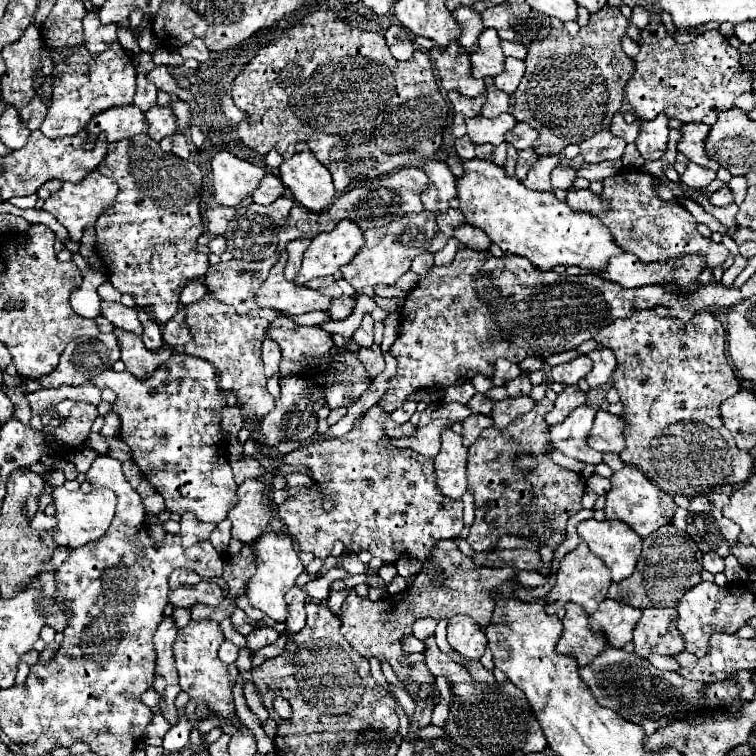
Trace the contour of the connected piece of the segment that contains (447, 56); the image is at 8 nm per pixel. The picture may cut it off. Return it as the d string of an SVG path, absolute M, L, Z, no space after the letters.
M451 43L443 53L431 51L437 79L445 91L459 91L461 95L475 97L485 91L485 81L471 75L471 61L467 53L459 51L457 43Z

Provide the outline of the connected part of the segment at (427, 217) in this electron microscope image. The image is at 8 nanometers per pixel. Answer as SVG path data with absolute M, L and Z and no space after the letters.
M423 211L419 215L405 215L403 219L395 219L393 223L379 229L367 229L363 233L365 243L357 251L355 259L351 259L351 263L341 267L343 279L355 289L373 287L377 283L393 285L401 275L409 271L413 257L429 247L435 233L437 233L435 215L431 215L431 211Z

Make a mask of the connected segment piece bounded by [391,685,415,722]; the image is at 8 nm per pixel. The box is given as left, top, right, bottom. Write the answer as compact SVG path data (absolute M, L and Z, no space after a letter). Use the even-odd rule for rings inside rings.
M391 685L391 690L393 691L396 700L404 707L404 711L408 716L409 722L412 720L412 713L415 710L415 704L413 699L409 694L395 685Z

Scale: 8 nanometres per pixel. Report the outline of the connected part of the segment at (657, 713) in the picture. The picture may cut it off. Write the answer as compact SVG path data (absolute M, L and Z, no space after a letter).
M623 649L603 651L603 655L595 657L587 667L579 669L579 677L601 707L613 709L619 717L641 725L645 735L653 735L653 731L665 727L673 719L683 719L695 725L719 711L719 703L707 701L703 693L707 687L705 683L695 683L683 679L677 673L661 671L647 659L639 659L639 655L627 653Z

